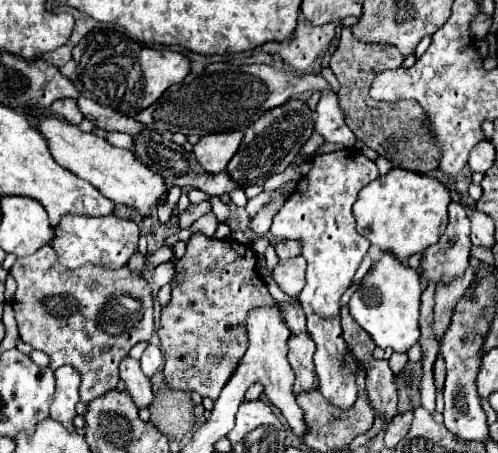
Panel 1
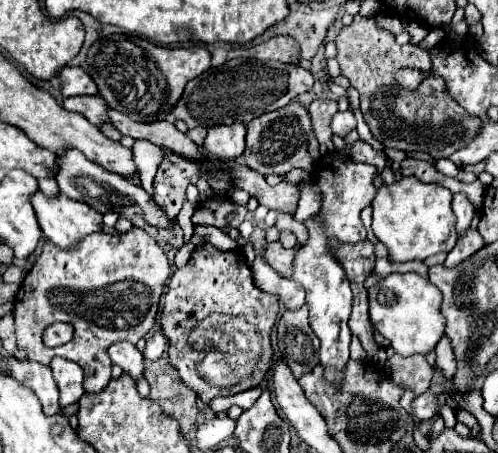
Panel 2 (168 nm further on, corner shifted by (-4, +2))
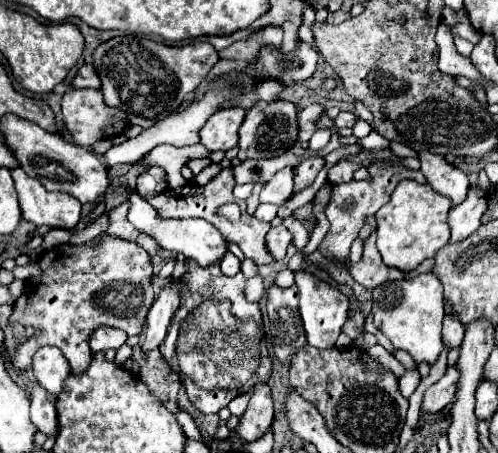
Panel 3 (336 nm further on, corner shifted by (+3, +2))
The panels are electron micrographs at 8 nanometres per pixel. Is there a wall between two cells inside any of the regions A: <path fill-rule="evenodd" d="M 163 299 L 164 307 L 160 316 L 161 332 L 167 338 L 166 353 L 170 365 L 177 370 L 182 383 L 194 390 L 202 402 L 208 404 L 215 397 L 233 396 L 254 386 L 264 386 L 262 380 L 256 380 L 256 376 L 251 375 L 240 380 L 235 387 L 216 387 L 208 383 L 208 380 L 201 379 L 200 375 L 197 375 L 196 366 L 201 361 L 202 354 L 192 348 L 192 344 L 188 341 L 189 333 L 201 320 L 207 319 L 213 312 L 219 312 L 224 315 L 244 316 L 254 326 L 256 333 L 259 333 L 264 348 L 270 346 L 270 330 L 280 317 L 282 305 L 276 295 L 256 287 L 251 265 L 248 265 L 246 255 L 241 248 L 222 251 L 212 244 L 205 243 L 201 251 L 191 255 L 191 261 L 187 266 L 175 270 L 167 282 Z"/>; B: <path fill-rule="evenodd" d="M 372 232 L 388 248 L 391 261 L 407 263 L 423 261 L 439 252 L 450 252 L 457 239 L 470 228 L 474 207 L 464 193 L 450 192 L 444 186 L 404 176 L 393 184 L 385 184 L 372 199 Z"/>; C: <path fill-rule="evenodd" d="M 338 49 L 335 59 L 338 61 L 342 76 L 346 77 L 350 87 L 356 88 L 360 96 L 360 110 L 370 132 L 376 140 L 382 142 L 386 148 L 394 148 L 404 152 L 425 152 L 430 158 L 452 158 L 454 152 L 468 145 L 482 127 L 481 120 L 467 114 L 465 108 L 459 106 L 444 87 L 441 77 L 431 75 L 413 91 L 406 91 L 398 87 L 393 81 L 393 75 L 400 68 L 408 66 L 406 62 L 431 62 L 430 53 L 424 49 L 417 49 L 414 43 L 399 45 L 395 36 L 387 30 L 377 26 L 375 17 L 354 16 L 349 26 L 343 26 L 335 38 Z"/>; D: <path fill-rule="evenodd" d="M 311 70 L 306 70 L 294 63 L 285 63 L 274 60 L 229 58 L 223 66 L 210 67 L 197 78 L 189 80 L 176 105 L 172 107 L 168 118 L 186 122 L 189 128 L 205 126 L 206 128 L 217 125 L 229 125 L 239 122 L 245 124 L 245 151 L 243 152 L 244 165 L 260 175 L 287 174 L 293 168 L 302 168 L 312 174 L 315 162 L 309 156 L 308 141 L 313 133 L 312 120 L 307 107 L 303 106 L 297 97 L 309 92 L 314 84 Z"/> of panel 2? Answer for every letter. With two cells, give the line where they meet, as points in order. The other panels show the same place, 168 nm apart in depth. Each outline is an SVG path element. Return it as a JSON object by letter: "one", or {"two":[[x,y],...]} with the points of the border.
{"A":"one","B":{"two":[[453,194],[450,205],[455,218],[454,227],[457,238]]},"C":"one","D":{"two":[[295,100],[279,109],[258,115],[247,125]]}}

